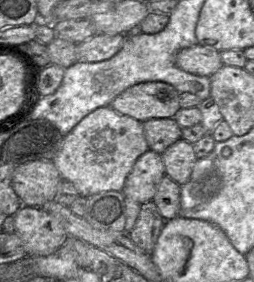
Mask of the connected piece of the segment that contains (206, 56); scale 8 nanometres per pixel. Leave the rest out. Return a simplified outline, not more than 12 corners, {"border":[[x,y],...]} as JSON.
{"border":[[200,44],[181,49],[175,62],[207,77],[223,66],[220,51]]}

